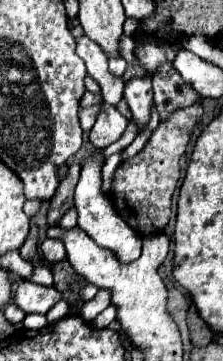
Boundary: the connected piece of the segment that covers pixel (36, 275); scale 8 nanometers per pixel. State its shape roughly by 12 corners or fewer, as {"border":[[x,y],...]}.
{"border":[[34,267],[27,279],[37,284],[54,286],[48,267]]}

